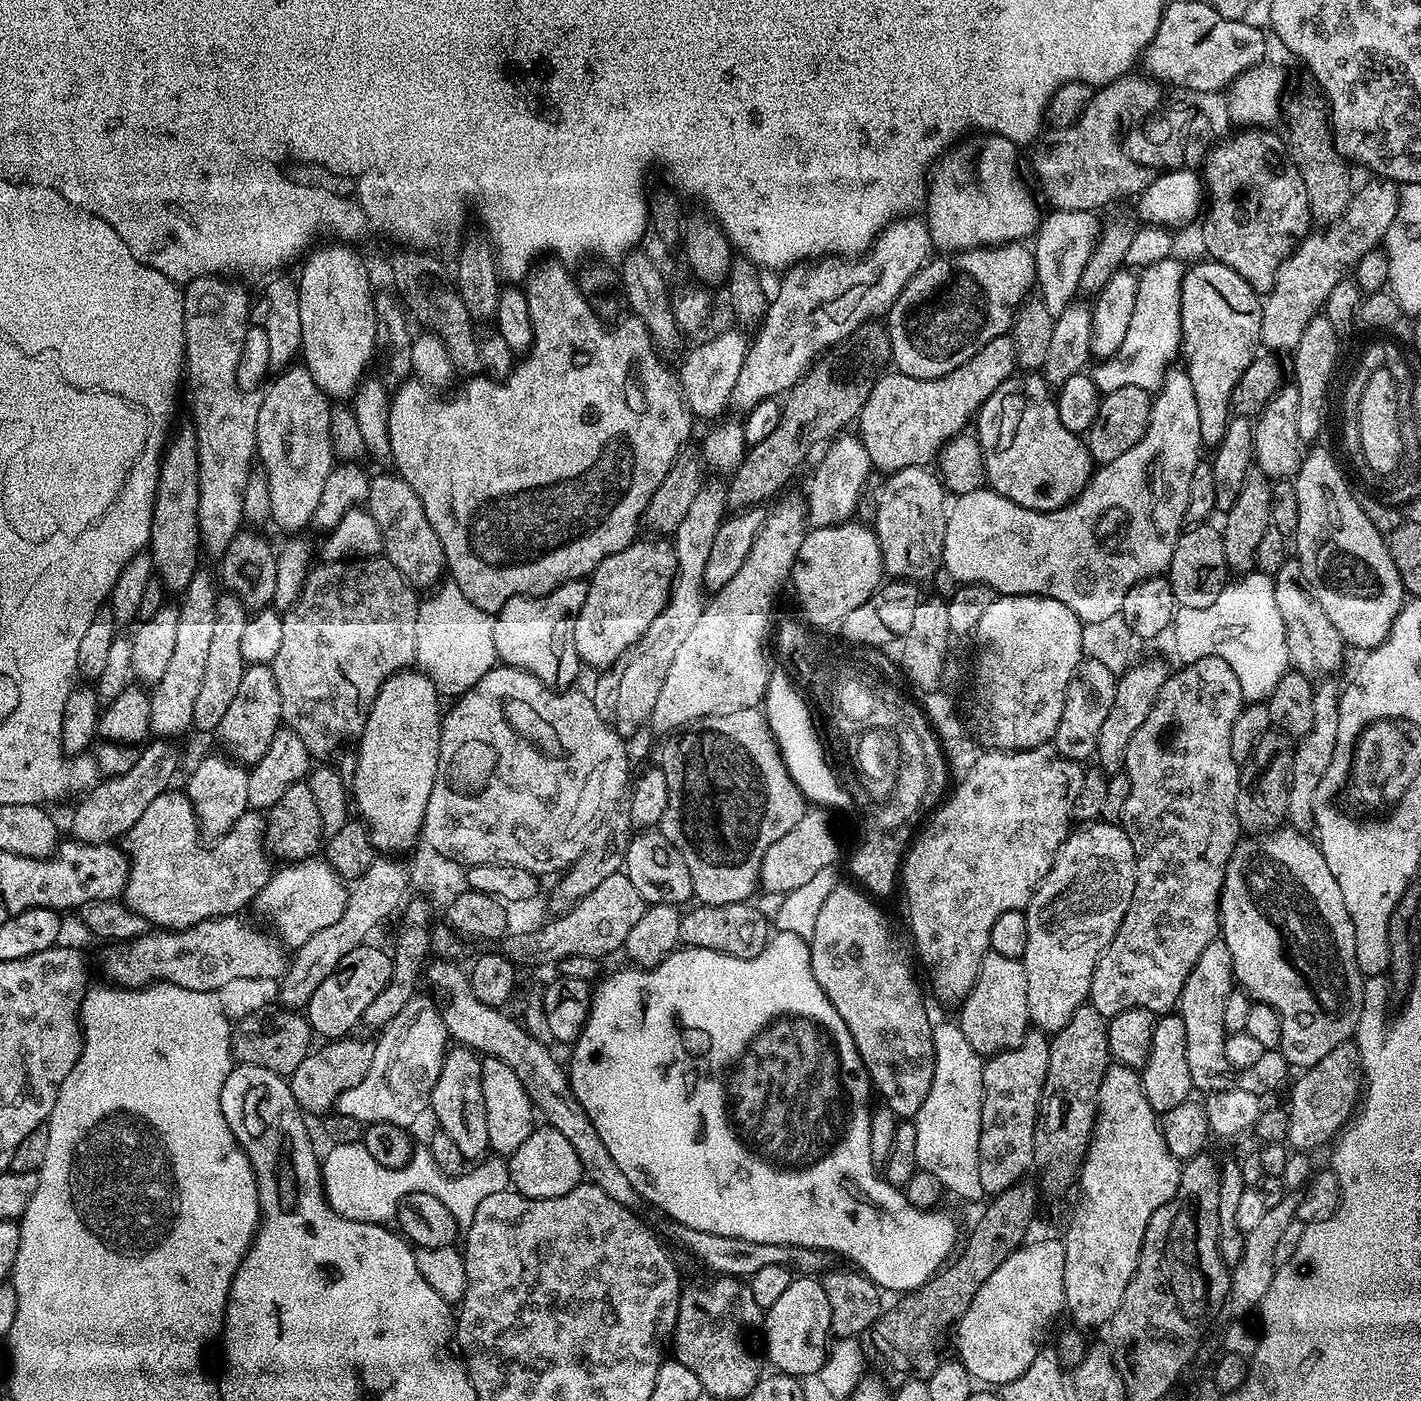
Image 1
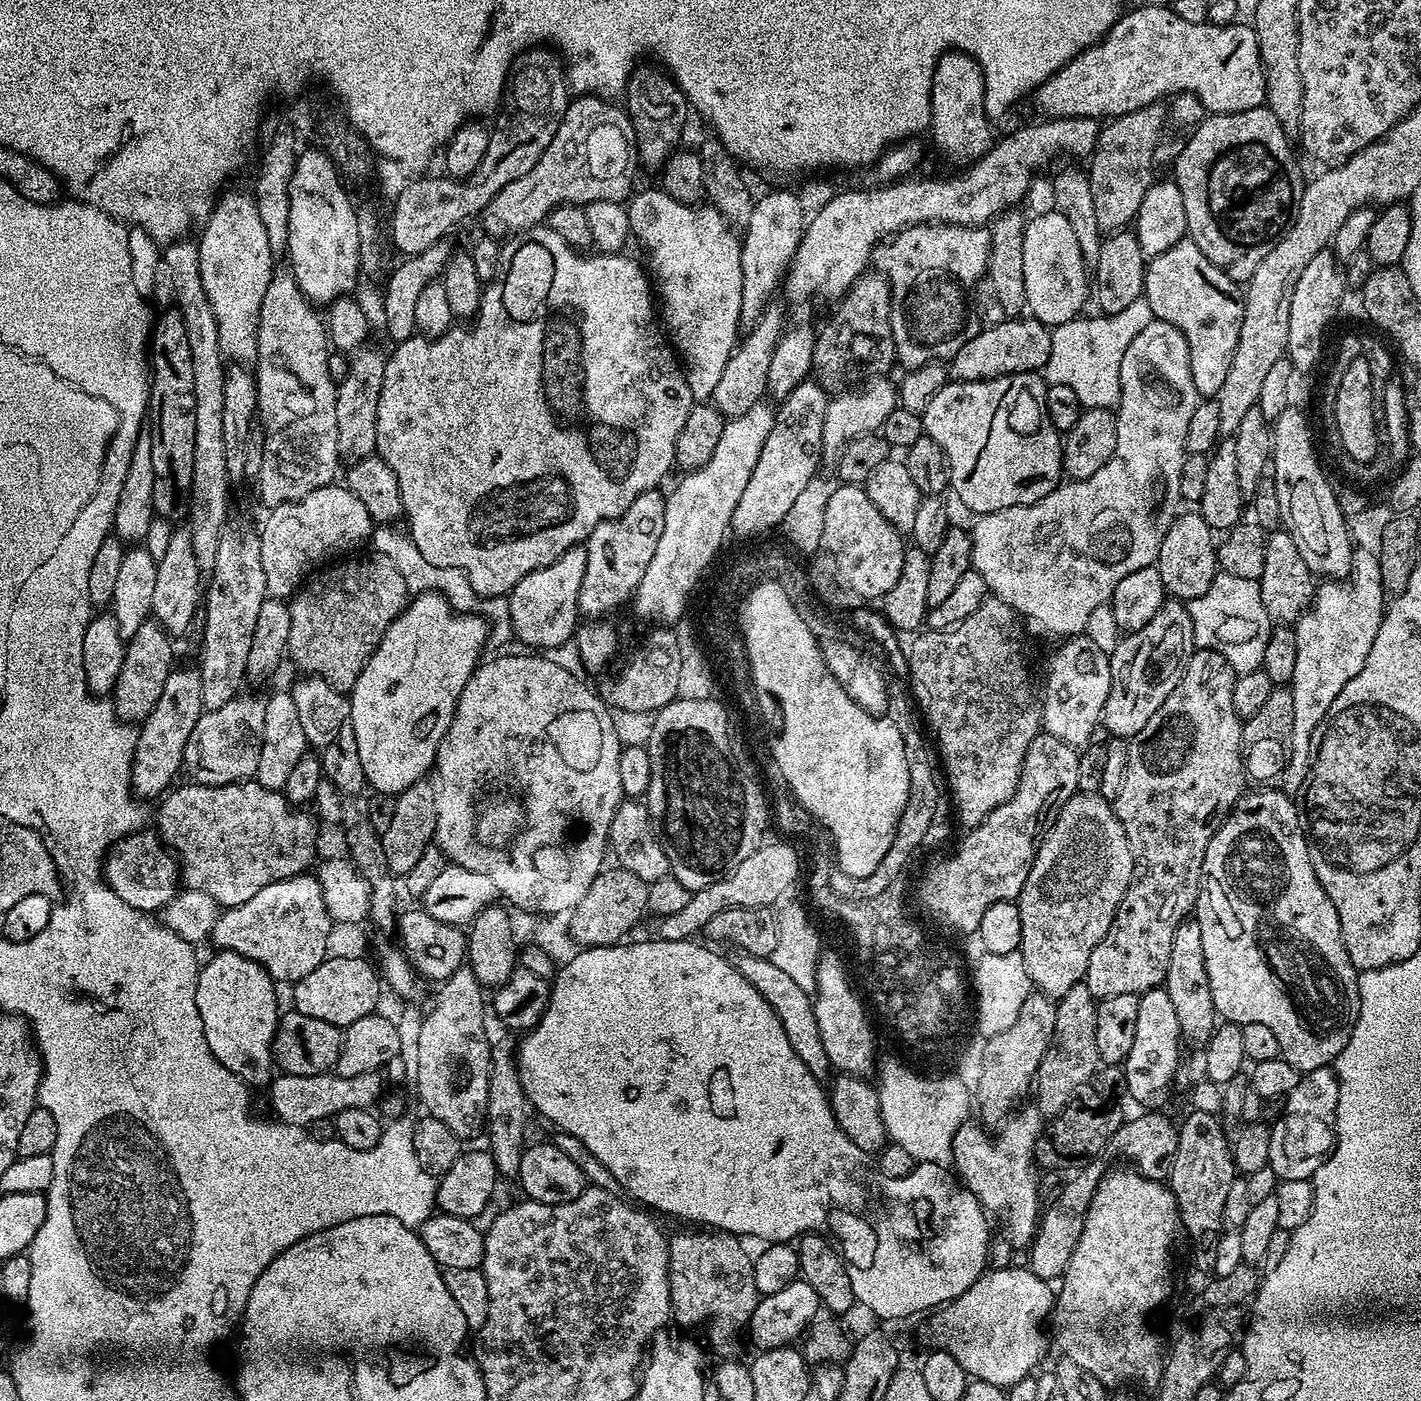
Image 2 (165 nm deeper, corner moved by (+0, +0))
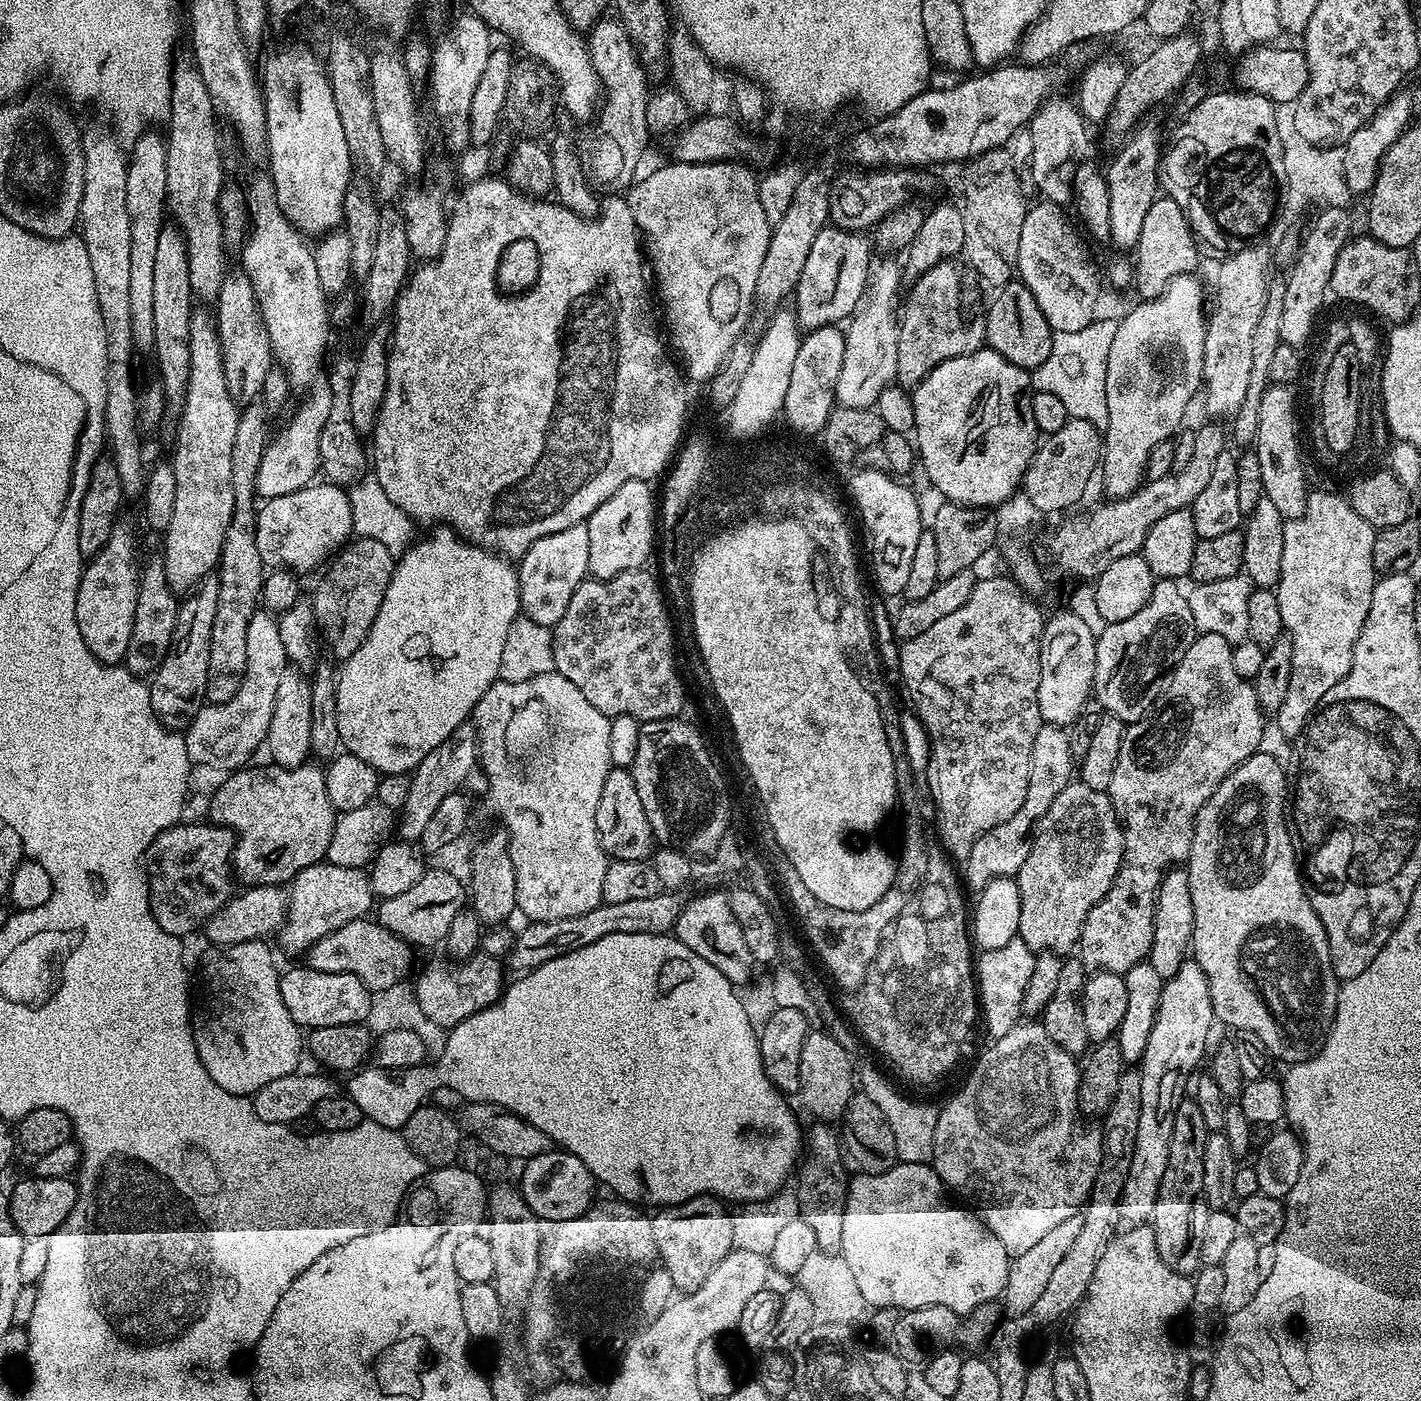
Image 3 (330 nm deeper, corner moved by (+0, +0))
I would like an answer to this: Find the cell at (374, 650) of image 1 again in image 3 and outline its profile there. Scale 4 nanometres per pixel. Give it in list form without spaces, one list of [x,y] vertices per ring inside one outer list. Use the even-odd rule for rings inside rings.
[[[365,536],[353,539],[335,553],[334,559],[327,565],[328,573],[321,578],[316,593],[310,596],[319,635],[323,643],[324,640],[328,643],[333,657],[347,658],[358,650],[358,646],[362,646],[370,626],[374,626],[374,618],[378,618],[378,606],[382,606],[386,586],[390,586],[396,565],[397,561],[390,550],[382,546],[382,542],[374,542],[374,538]]]

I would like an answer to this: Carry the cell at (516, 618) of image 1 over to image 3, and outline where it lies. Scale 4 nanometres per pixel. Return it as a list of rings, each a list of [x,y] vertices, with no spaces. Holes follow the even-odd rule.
[[[587,523],[566,526],[566,530],[558,530],[558,534],[546,534],[546,538],[538,538],[526,550],[526,554],[519,557],[518,571],[516,577],[520,583],[520,611],[525,617],[538,623],[540,626],[552,630],[562,614],[566,611],[566,606],[570,603],[575,590],[578,589],[589,575],[588,563],[590,562],[590,534]]]

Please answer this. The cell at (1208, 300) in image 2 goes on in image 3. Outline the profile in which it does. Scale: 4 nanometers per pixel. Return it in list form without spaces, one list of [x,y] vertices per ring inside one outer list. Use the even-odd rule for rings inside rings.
[[[1161,195],[1150,206],[1146,219],[1142,221],[1142,234],[1134,249],[1134,289],[1141,301],[1153,300],[1164,292],[1164,285],[1175,276],[1195,273],[1197,237],[1192,231],[1182,206],[1168,195]]]

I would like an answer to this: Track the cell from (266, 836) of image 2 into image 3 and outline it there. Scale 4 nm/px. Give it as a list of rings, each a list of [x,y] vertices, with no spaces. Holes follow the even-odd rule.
[[[305,762],[297,768],[281,768],[279,764],[265,763],[265,768],[245,766],[229,772],[212,796],[211,823],[225,824],[236,833],[236,849],[232,852],[234,876],[241,885],[257,884],[287,885],[306,866],[319,864],[328,855],[330,834],[334,834],[338,815],[326,794],[324,768],[316,762]]]

